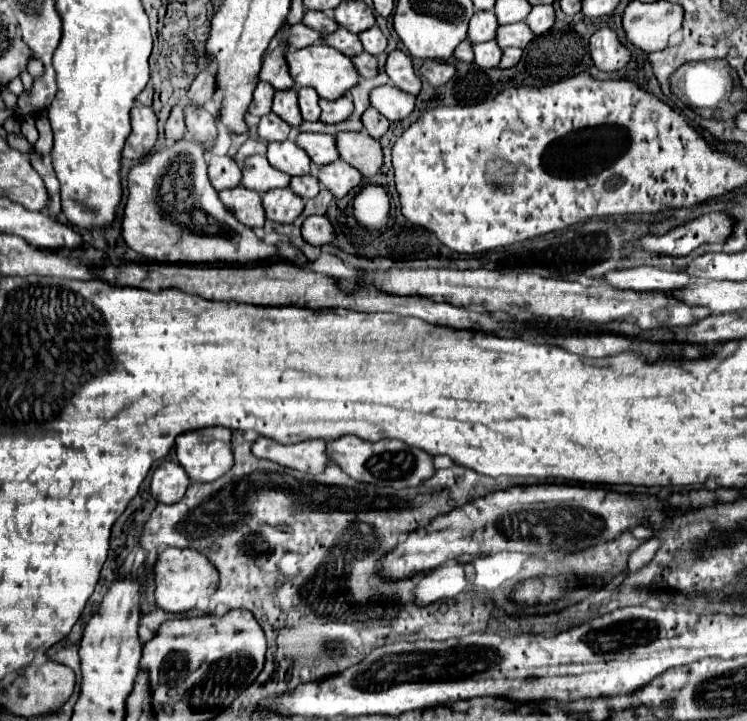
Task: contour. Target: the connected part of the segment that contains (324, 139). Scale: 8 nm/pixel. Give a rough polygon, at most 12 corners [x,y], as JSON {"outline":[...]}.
{"outline":[[298,133],[312,163],[326,165],[338,159],[334,135]]}

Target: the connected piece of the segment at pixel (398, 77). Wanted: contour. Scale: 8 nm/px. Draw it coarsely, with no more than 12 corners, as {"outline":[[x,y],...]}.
{"outline":[[400,49],[388,53],[384,71],[392,85],[418,95],[422,81],[410,57]]}

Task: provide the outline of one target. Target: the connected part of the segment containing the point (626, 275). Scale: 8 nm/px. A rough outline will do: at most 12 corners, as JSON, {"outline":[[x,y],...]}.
{"outline":[[658,267],[610,271],[614,287],[676,291],[688,283],[686,271]]}

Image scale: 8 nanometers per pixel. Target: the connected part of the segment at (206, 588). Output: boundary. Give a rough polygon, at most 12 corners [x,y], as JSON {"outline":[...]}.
{"outline":[[194,549],[154,563],[156,605],[186,613],[216,591],[218,571]]}

